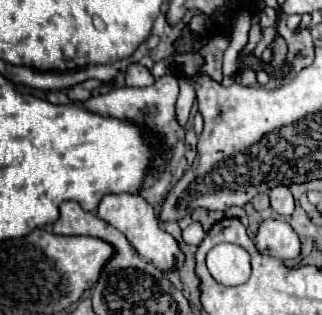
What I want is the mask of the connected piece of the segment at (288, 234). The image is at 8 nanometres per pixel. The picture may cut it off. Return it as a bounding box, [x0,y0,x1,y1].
[253,219,301,259]

